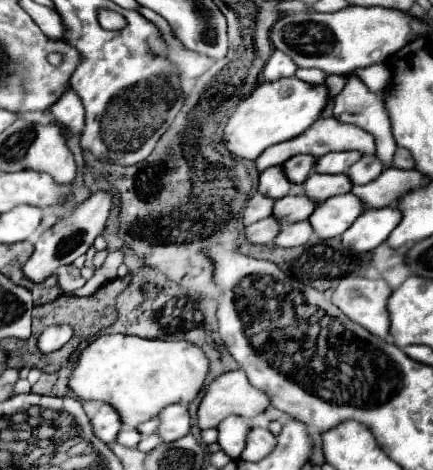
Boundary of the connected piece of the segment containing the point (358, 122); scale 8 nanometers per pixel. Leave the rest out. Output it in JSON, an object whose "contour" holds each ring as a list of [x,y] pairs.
{"contour":[[[350,76],[346,80],[346,86],[344,90],[334,98],[334,118],[344,122],[344,124],[354,124],[354,126],[360,126],[364,130],[368,130],[370,134],[374,134],[376,138],[376,156],[380,158],[380,162],[384,164],[384,168],[390,168],[392,166],[392,156],[394,156],[394,150],[396,150],[396,142],[392,138],[392,130],[390,130],[390,118],[388,118],[388,112],[386,112],[386,106],[384,106],[384,100],[370,92],[364,82],[358,80],[358,76]]]}

